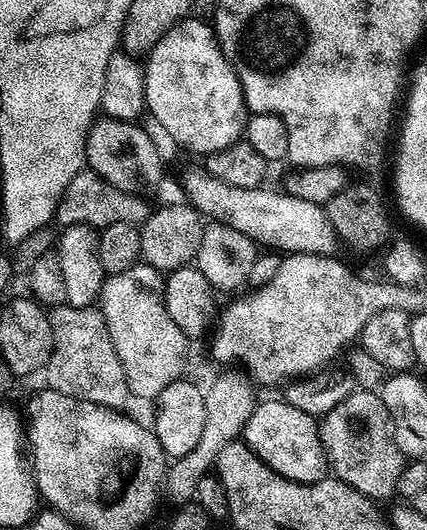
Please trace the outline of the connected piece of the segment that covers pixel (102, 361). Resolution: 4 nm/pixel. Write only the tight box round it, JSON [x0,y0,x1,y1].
[22,305,131,410]

